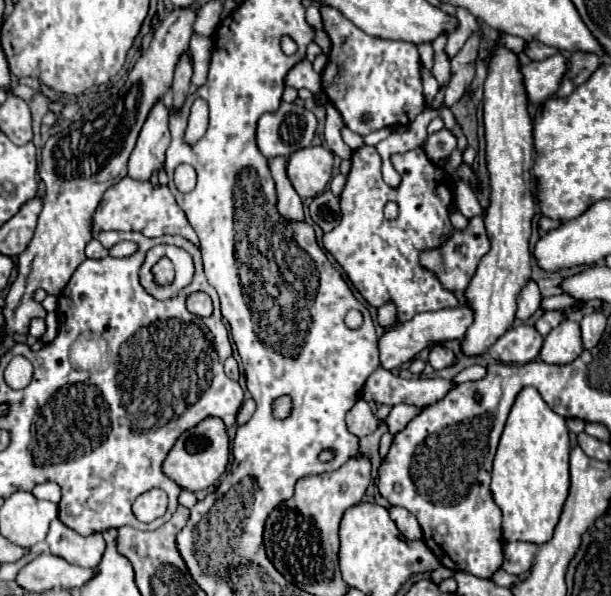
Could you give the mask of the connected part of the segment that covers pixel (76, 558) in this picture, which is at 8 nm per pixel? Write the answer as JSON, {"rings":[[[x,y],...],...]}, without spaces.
{"rings":[[[62,521],[50,523],[46,543],[50,545],[50,551],[54,555],[80,567],[96,567],[106,551],[106,541],[102,533],[92,533],[88,537],[82,537],[70,527],[66,527]]]}

